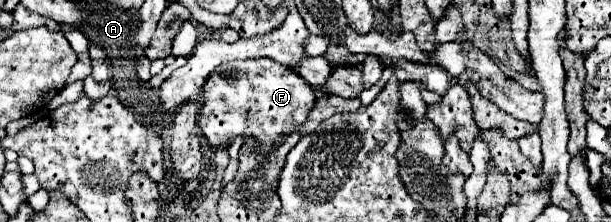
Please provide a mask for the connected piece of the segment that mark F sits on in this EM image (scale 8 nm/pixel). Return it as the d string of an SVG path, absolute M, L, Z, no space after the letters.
M261 57L261 59L245 59L245 61L235 61L229 67L217 67L209 79L203 85L203 103L201 103L201 111L199 111L199 127L203 131L203 135L207 137L207 141L213 147L219 145L229 145L233 143L237 137L243 137L243 141L257 141L259 143L259 155L257 161L263 161L269 151L279 149L279 145L285 141L285 137L297 129L299 125L303 125L307 121L309 111L315 105L315 91L309 83L305 83L305 79L301 75L297 75L297 71L269 59L269 57Z

